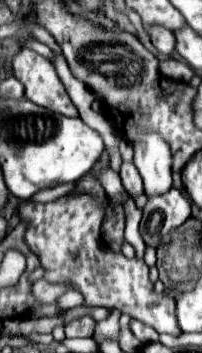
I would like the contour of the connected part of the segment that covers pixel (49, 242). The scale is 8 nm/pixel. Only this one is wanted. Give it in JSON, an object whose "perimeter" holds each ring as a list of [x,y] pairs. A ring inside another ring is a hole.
{"perimeter":[[[86,194],[70,196],[70,198],[60,198],[54,202],[34,202],[34,200],[24,200],[18,206],[20,218],[28,224],[26,230],[26,244],[32,248],[34,254],[38,254],[42,266],[46,268],[44,278],[50,282],[70,282],[74,290],[80,290],[86,298],[86,306],[104,306],[104,308],[118,308],[120,312],[152,326],[158,334],[170,334],[170,336],[180,336],[182,330],[178,328],[176,320],[176,308],[174,308],[174,298],[170,298],[166,292],[154,294],[154,286],[148,278],[148,266],[140,258],[124,258],[122,254],[114,254],[112,250],[106,250],[104,244],[100,242],[100,226],[104,220],[104,208],[92,200]]]}

